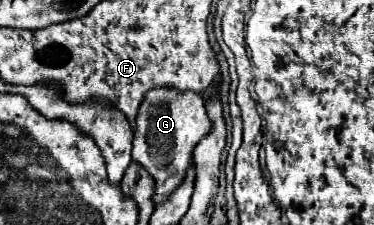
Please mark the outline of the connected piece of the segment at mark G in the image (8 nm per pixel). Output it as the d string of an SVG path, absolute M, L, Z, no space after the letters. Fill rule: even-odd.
M150 89L144 95L144 105L140 105L136 115L132 159L156 179L156 193L152 197L156 205L162 203L176 189L176 185L182 183L192 149L208 133L208 129L210 121L204 111L202 97L194 95L194 91Z

